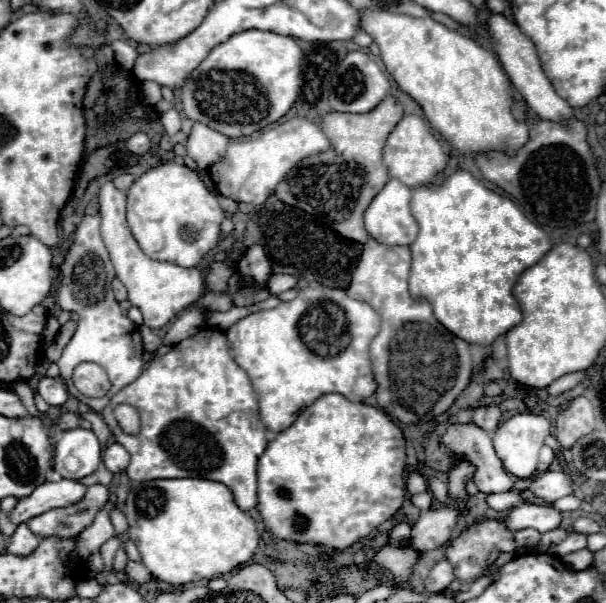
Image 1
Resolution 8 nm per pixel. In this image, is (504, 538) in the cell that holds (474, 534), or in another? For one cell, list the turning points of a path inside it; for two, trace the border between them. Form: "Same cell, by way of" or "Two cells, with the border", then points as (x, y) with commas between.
Same cell, by way of (488, 539)

